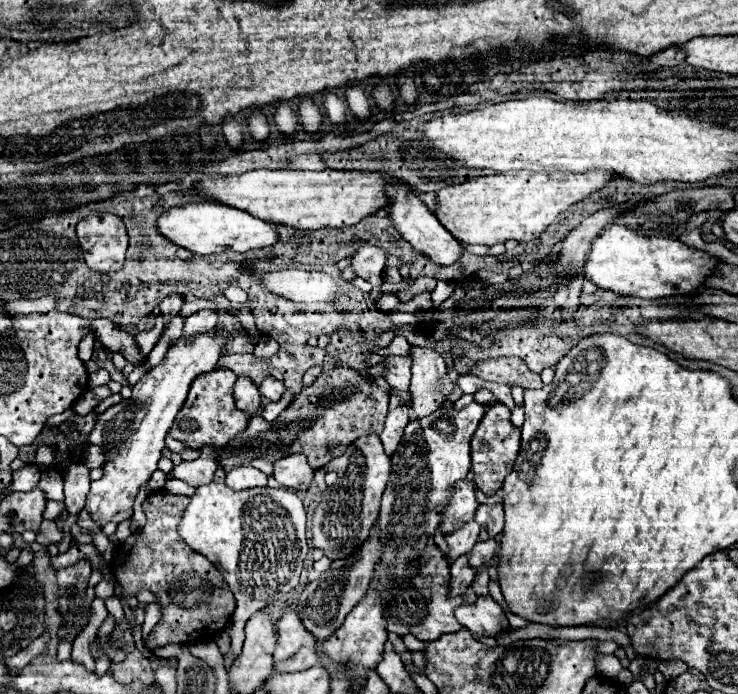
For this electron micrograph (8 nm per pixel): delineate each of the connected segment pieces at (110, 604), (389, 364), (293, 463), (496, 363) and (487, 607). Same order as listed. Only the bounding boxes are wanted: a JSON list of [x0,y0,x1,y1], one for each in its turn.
[[106,598,124,624],[384,356,412,390],[274,454,314,490],[470,356,544,388],[456,596,510,638]]

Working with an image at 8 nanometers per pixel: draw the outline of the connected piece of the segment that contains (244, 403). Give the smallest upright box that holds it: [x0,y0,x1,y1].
[234,376,260,416]

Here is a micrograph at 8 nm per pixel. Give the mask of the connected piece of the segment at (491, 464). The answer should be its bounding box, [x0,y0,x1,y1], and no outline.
[472,402,520,496]

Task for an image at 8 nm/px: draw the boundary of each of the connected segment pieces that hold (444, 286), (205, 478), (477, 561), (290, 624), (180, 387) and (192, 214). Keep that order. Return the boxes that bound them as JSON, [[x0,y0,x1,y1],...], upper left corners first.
[[431,280,454,308],[172,446,222,488],[470,538,500,568],[274,612,316,660],[86,330,230,524],[158,202,280,256]]

